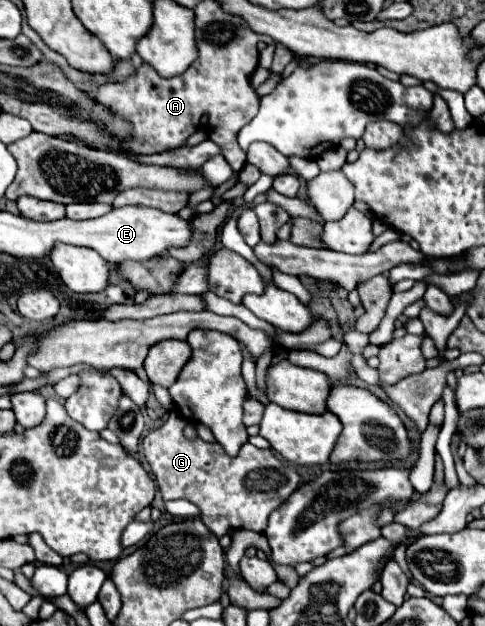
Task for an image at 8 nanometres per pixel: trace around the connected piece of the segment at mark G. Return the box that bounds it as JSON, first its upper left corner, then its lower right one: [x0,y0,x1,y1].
[142,411,298,537]

